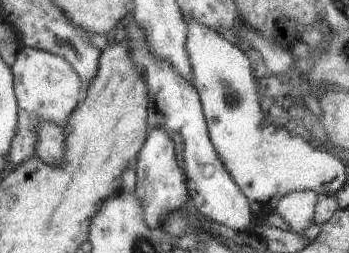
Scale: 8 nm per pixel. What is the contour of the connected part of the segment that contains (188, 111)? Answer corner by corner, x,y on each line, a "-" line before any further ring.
132,21
127,23
125,28
128,55
134,63
135,71
143,78
144,89
153,107
153,113
159,115
157,128
177,132
183,137
185,143
183,171
188,196
193,201
195,209
206,219
230,226
233,231
242,233
255,227
257,223
253,216
254,206
237,187
211,143
197,90
170,63
150,50
147,31
143,27

